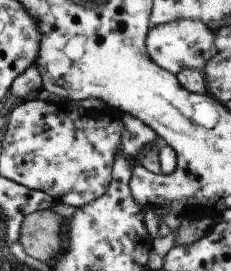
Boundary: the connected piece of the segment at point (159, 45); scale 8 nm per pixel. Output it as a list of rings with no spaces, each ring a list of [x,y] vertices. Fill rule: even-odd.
[[[179,20],[151,28],[146,35],[145,45],[151,59],[173,75],[177,75],[183,70],[197,70],[202,73],[203,69],[206,69],[207,62],[214,56],[212,48],[215,43],[215,36],[215,31],[209,28],[203,20]]]

